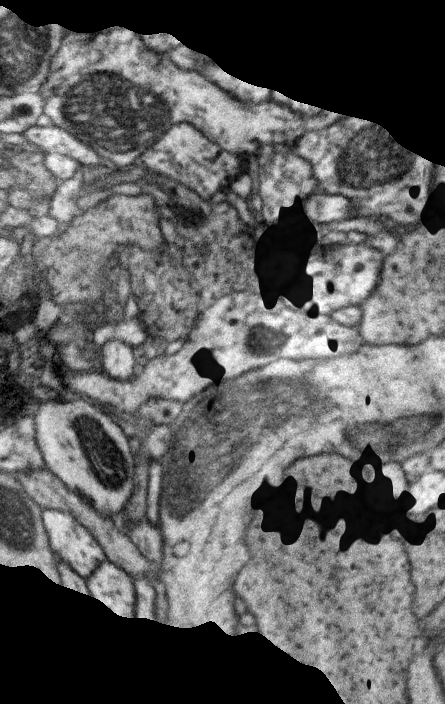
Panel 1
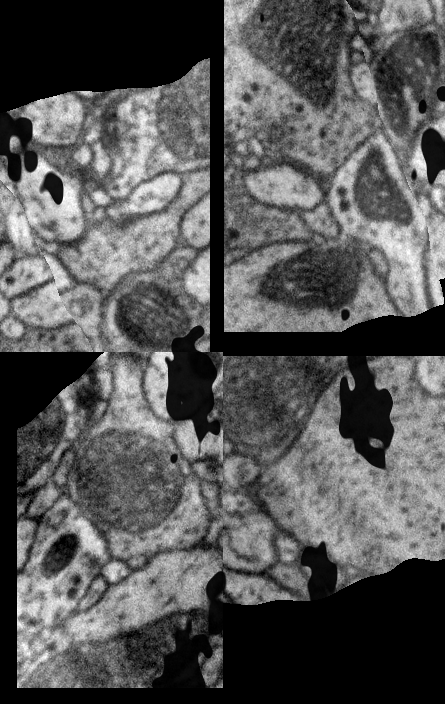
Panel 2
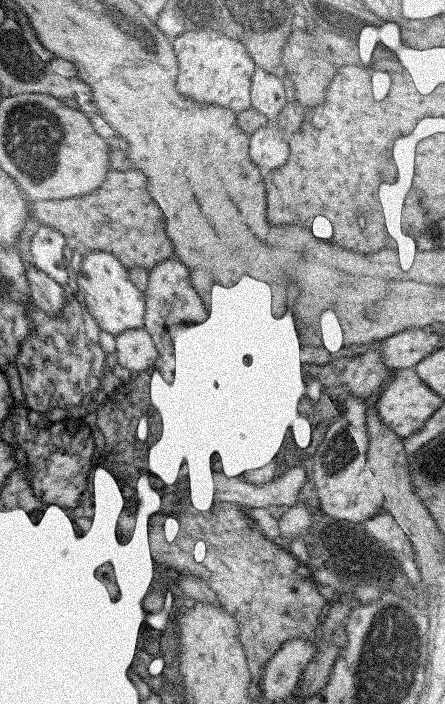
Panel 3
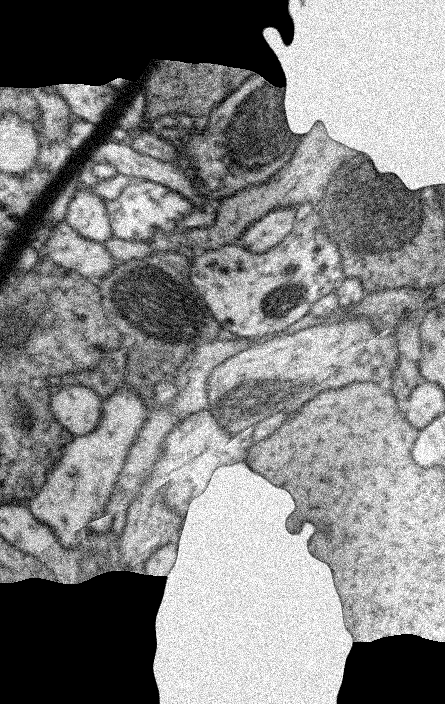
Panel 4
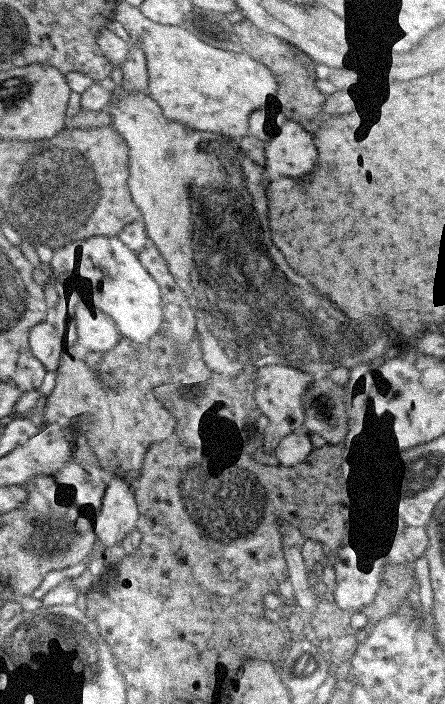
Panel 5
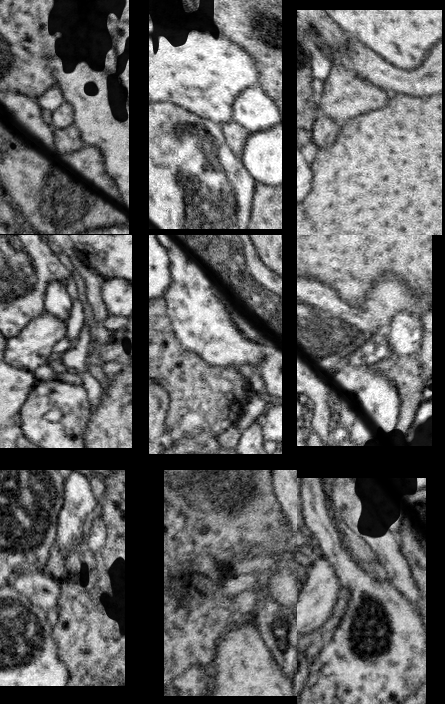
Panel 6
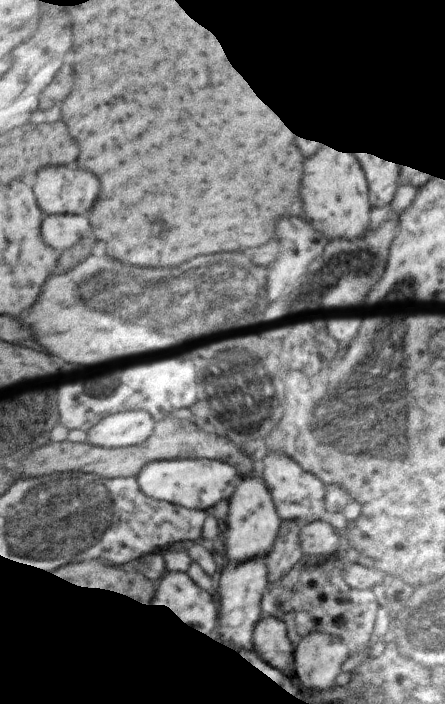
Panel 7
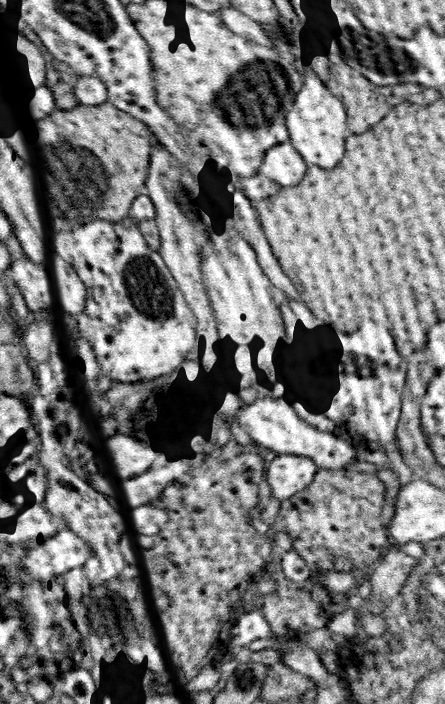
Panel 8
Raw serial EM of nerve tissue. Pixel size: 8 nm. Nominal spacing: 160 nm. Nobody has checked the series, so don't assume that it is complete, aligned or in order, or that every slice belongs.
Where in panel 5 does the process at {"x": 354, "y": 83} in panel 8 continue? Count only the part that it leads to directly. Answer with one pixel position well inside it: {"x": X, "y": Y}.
{"x": 300, "y": 100}

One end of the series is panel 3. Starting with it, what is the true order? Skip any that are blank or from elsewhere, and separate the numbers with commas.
3, 1, 6, 5, 2, 7, 4, 8

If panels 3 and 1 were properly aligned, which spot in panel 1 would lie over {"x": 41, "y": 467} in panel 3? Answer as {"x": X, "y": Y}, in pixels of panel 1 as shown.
{"x": 222, "y": 132}

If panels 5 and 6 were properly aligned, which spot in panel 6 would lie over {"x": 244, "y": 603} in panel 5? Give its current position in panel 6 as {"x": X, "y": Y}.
{"x": 252, "y": 593}

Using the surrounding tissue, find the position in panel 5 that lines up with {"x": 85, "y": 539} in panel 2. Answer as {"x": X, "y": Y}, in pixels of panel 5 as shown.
{"x": 99, "y": 248}

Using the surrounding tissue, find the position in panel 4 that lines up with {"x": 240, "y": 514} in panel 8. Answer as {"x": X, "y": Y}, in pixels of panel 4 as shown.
{"x": 21, "y": 362}

